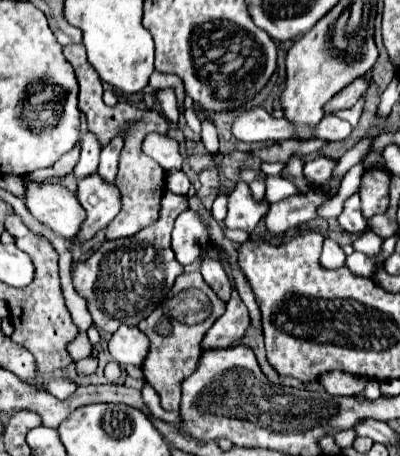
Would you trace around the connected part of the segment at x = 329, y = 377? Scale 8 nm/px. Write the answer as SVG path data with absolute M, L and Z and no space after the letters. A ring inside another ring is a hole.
M338 372L322 374L320 378L320 384L332 396L360 396L364 392L366 382L368 382L366 378L358 378L354 374L338 374Z

